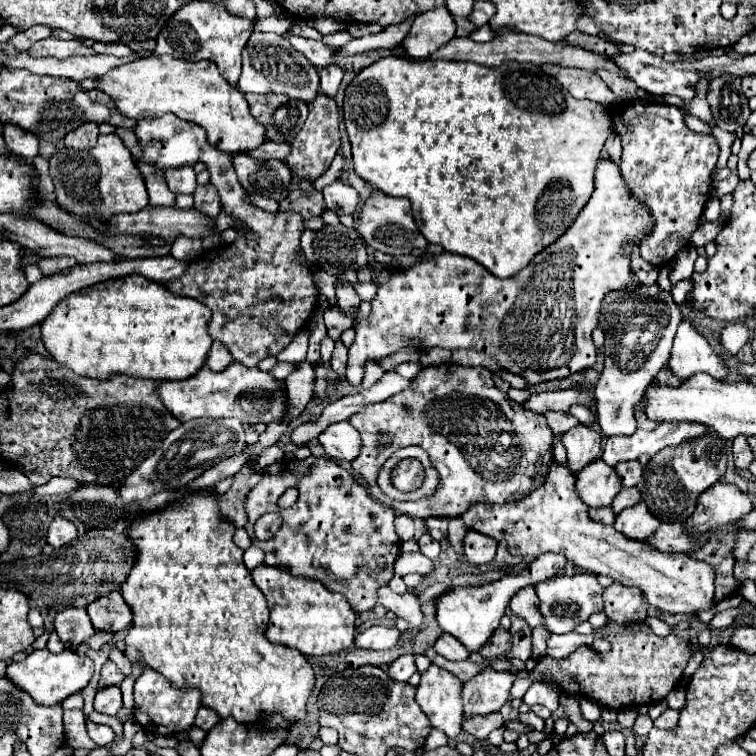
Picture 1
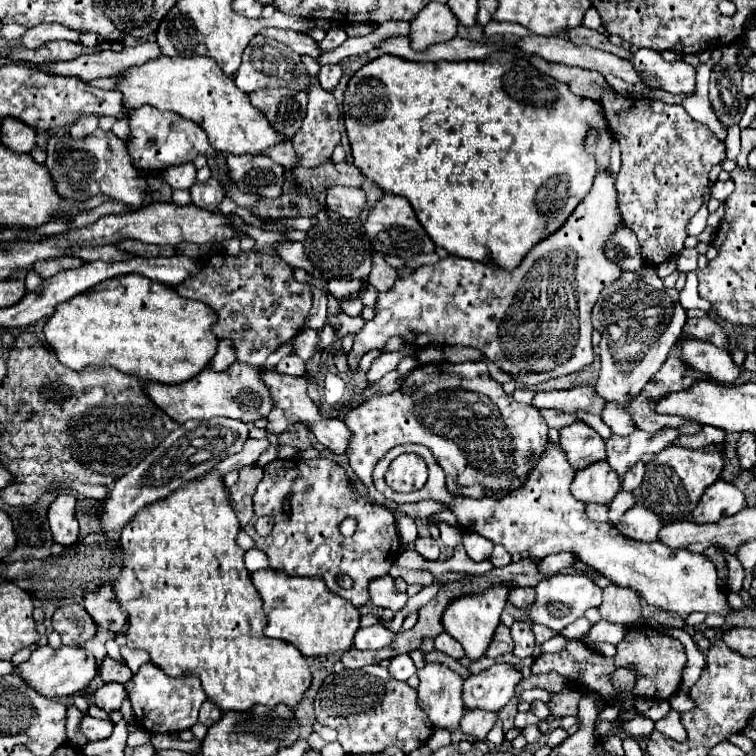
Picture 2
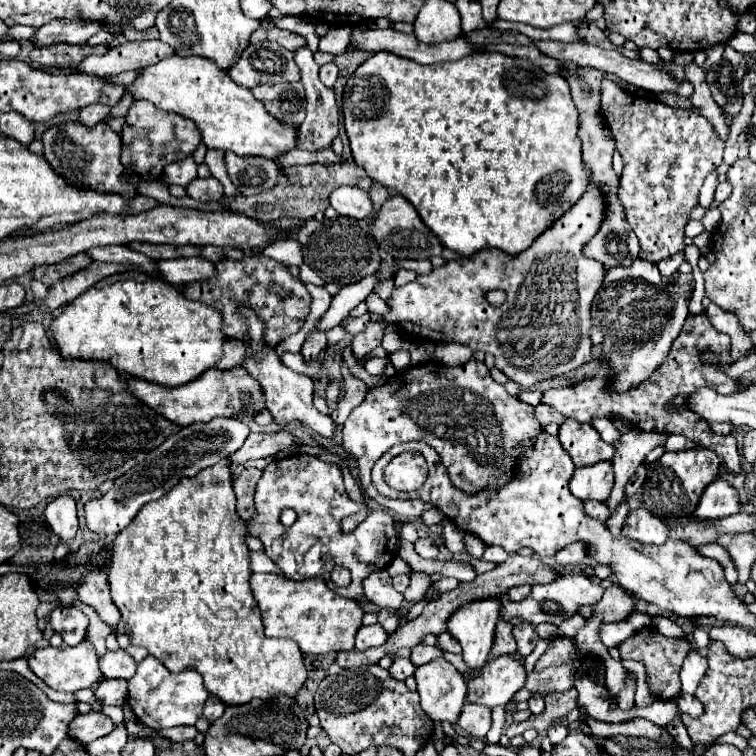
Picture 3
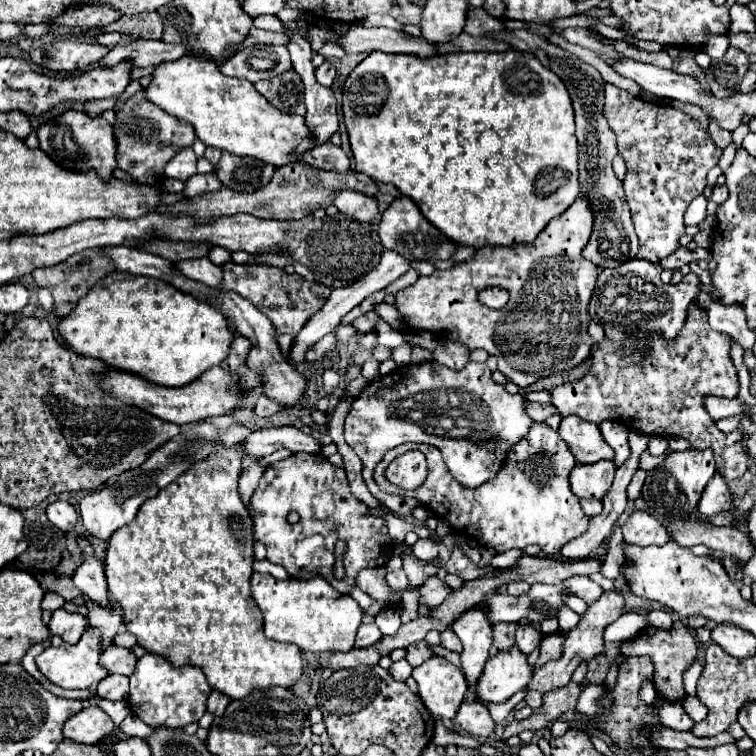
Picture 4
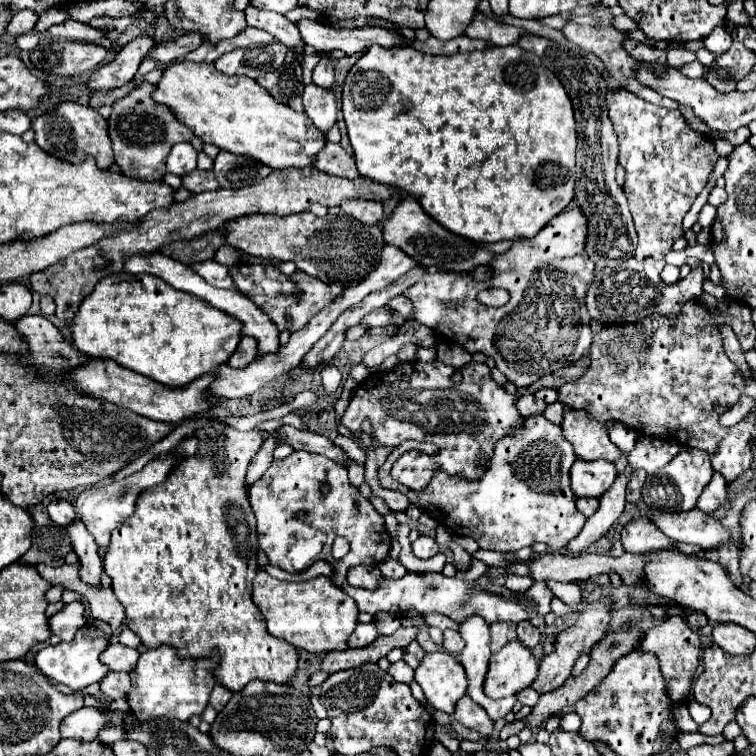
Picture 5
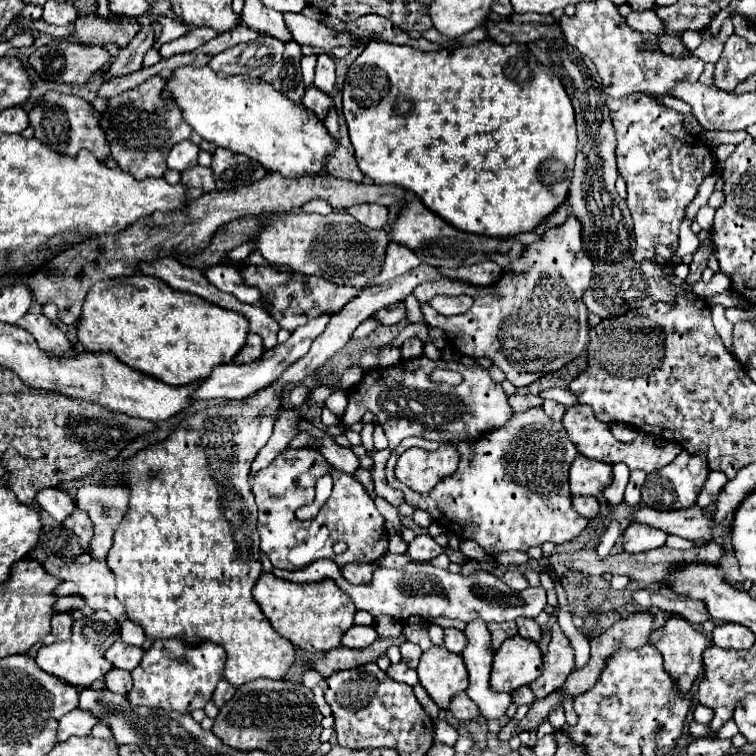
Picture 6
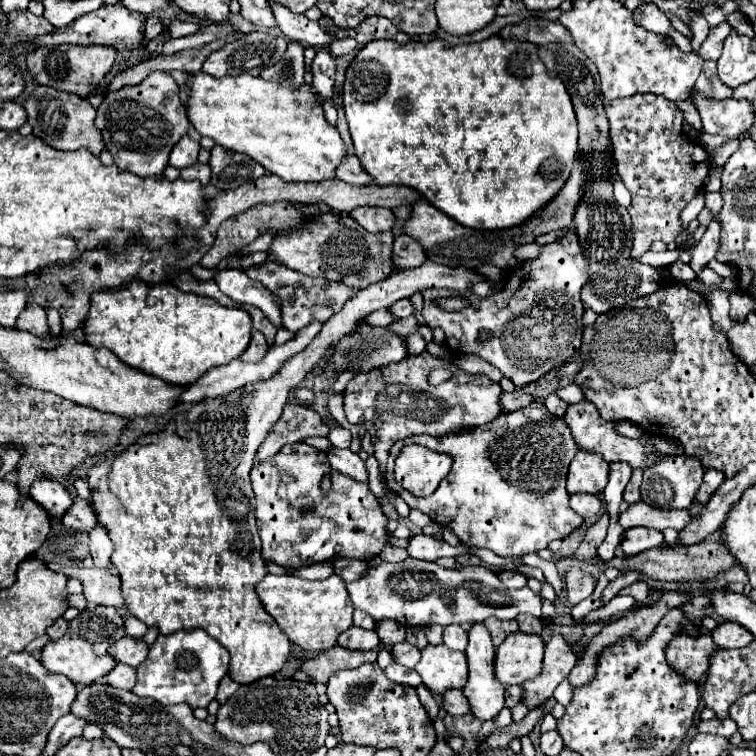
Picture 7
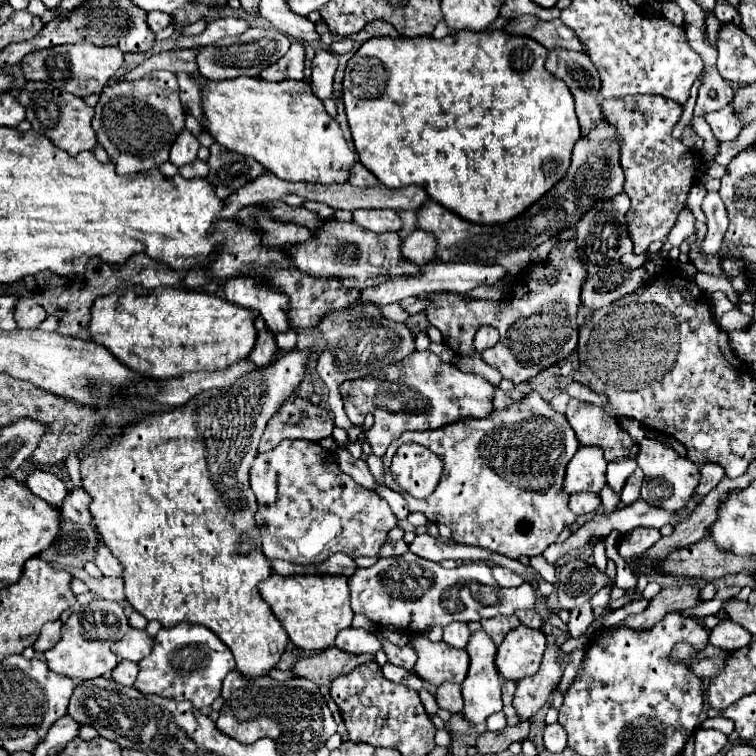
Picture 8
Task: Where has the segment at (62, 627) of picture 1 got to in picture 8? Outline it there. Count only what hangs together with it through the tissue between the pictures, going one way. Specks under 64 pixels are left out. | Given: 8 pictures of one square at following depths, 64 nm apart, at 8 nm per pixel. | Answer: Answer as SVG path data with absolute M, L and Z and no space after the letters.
M56 620L56 622L50 622L50 624L46 624L44 628L42 628L42 634L40 634L40 638L36 640L36 650L38 652L46 652L48 648L52 648L58 640L60 640L60 636L62 636L62 620Z

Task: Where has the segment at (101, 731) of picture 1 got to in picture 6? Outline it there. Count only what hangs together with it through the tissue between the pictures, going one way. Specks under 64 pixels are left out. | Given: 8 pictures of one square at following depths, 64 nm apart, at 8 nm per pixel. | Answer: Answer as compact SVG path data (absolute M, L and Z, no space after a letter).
M72 710L66 716L60 718L60 726L58 726L58 742L68 740L70 736L90 736L92 728L98 724L100 720L96 716L92 716L92 712L88 710Z

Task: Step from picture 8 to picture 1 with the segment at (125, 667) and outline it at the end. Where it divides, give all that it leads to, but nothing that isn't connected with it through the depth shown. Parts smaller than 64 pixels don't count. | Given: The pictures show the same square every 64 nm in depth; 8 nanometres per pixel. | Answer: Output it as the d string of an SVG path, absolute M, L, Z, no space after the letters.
M108 686L104 690L100 690L94 698L94 710L108 714L108 716L116 716L116 712L122 708L122 692L118 686Z

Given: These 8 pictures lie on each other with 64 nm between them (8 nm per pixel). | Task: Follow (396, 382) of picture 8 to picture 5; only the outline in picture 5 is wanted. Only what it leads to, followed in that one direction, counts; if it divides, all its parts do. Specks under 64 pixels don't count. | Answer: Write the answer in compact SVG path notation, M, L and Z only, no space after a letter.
M406 362L398 364L390 372L374 372L354 390L354 396L342 416L342 424L352 432L352 436L362 440L362 422L370 420L374 442L366 446L364 480L372 494L380 496L392 512L406 512L412 502L400 492L382 490L376 480L376 472L400 442L424 440L434 442L440 450L452 448L456 450L456 458L452 458L452 476L460 474L466 480L478 480L488 468L496 442L510 436L512 430L518 430L524 424L524 416L516 410L518 396L508 394L498 386L486 364L470 362L460 370L460 374L462 382L454 384L452 366L442 362L418 362L416 370L414 362Z

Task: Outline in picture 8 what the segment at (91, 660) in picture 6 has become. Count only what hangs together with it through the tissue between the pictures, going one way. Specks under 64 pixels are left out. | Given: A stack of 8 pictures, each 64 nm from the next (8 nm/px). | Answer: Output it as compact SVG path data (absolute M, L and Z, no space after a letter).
M92 600L88 606L76 610L64 624L62 640L44 652L46 664L52 672L70 676L72 680L92 680L98 676L110 676L118 658L110 652L110 646L128 632L128 618L118 602Z

